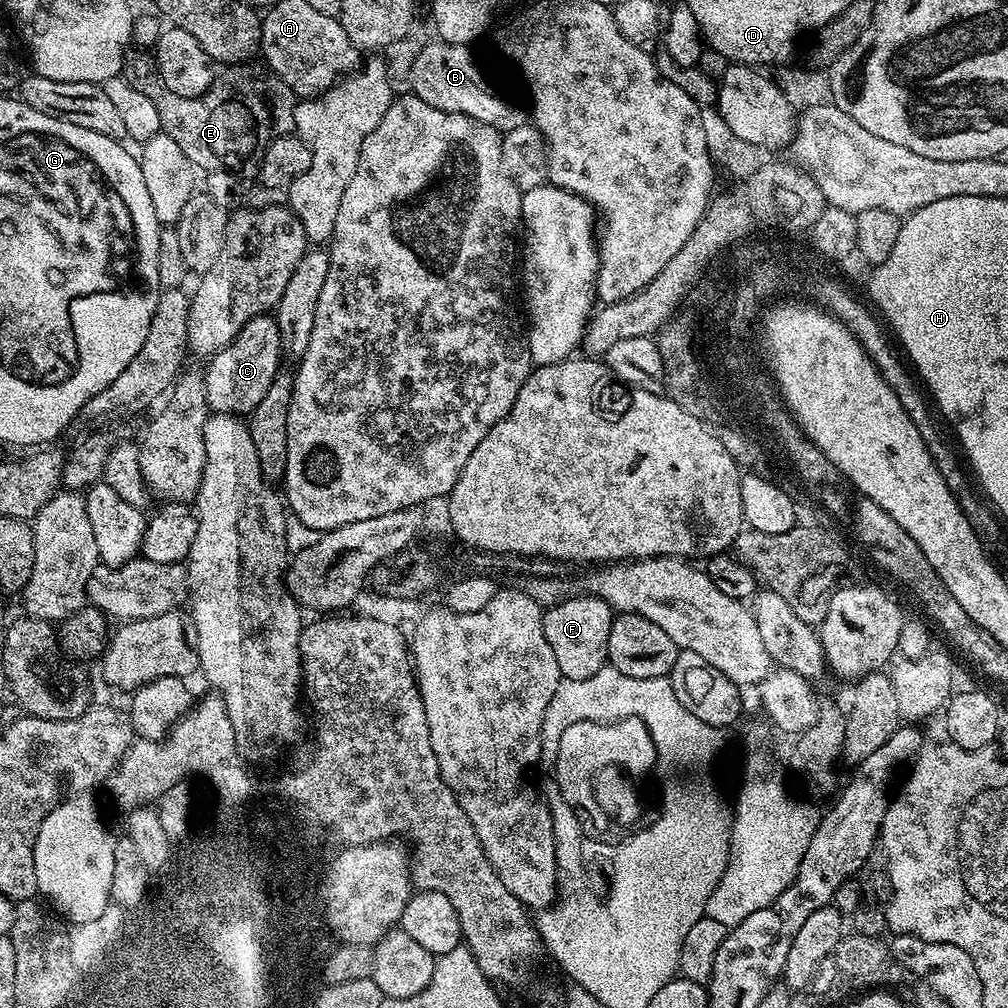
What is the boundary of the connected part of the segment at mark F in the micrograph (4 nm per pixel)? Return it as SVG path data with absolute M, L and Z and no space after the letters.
M572 594L552 607L544 608L544 633L546 642L550 642L550 650L554 650L554 658L558 661L558 670L566 680L581 680L598 674L608 664L608 643L610 642L610 626L614 619L613 608L596 596Z

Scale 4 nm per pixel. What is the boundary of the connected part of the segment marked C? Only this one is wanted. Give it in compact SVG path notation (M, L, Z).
M265 314L246 322L246 326L242 326L242 330L230 344L207 361L204 389L209 409L213 413L251 414L258 402L262 402L266 390L270 390L270 382L281 367L280 356L282 357L282 345L275 319Z

